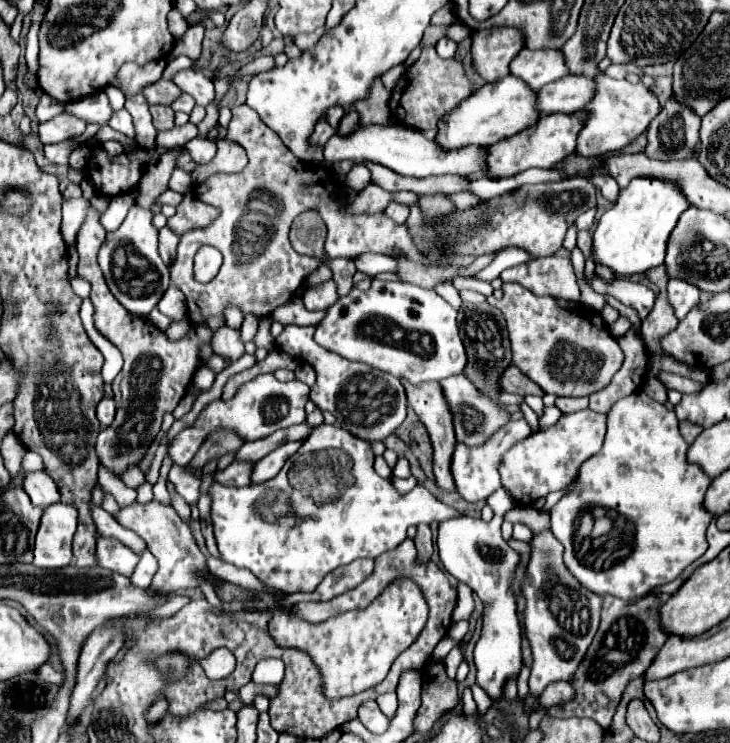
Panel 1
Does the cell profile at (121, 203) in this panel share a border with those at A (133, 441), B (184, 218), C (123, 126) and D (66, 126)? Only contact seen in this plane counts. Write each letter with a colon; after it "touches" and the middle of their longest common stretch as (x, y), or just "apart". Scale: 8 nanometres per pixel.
A: touches (102, 225)
B: apart
C: apart
D: apart

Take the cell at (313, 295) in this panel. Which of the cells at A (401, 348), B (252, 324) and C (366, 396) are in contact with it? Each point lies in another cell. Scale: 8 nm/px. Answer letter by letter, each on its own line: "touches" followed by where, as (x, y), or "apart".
A: touches (332, 304)
B: apart
C: apart

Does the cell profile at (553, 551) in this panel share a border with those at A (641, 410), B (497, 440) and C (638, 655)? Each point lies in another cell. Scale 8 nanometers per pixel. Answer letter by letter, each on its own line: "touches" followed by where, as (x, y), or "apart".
A: touches (569, 569)
B: apart
C: touches (592, 638)

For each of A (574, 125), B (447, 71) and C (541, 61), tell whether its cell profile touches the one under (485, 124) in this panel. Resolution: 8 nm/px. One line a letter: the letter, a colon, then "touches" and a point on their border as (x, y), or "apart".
A: touches (514, 134)
B: touches (453, 107)
C: touches (522, 81)

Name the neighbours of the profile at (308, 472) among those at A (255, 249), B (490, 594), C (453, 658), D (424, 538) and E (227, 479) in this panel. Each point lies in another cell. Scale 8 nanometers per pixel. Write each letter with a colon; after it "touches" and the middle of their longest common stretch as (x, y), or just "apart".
A: apart
B: touches (448, 518)
C: apart
D: touches (424, 523)
E: touches (231, 486)

